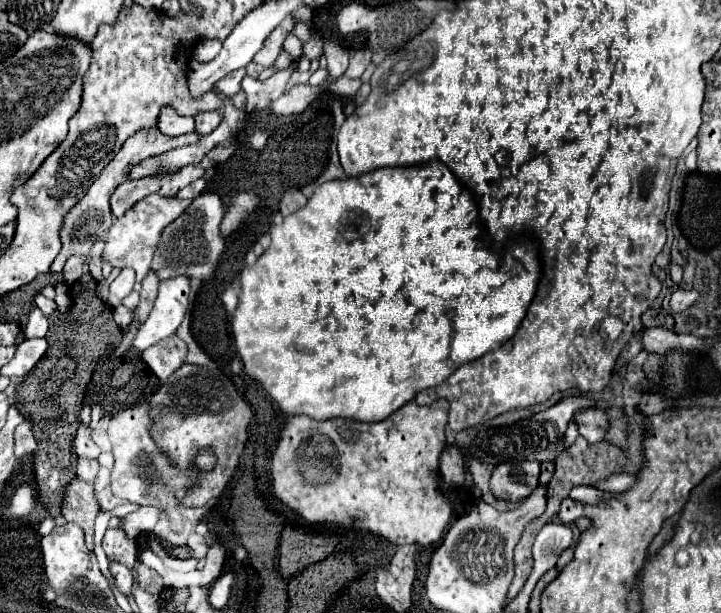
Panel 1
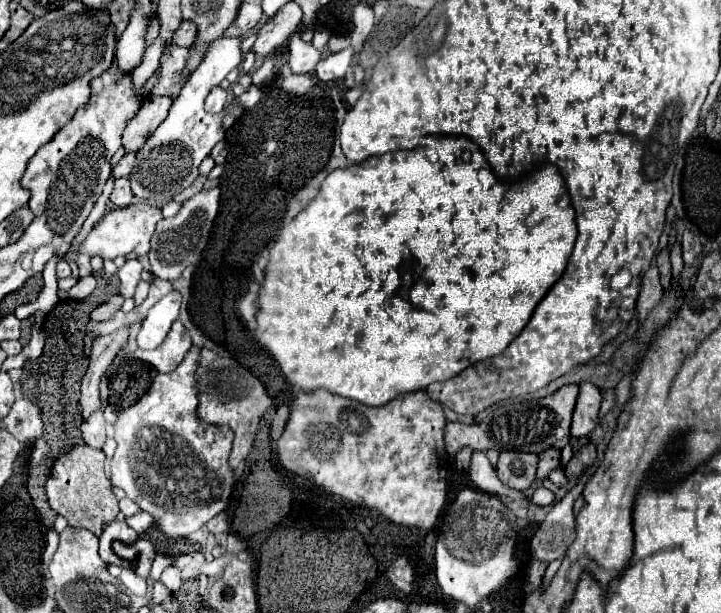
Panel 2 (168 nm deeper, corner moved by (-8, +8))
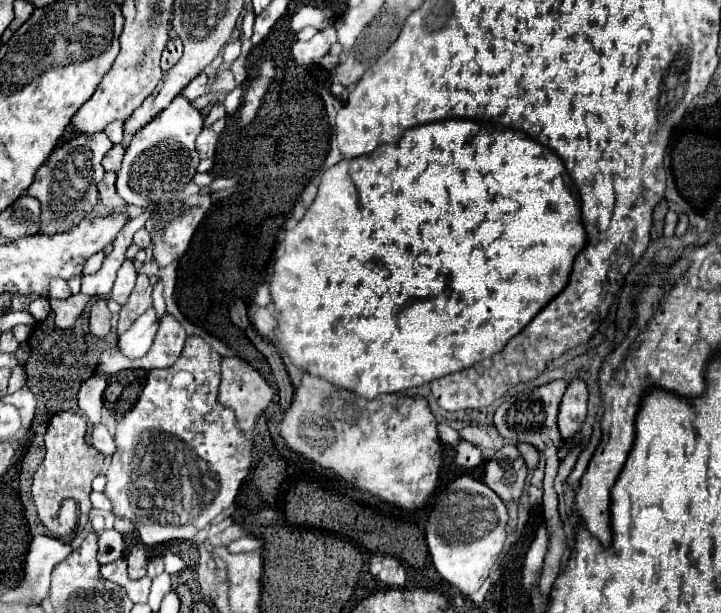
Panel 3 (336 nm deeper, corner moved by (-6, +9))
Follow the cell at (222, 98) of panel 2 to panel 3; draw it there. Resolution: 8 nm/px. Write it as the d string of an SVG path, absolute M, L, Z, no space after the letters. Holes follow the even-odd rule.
M199 74L199 78L195 78L195 80L187 86L187 90L183 90L183 94L185 94L189 100L197 100L197 98L203 96L207 90L209 90L207 74Z

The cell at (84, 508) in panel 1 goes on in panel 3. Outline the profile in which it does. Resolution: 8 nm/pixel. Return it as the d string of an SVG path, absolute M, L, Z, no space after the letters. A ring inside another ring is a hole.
M61 412L49 420L49 428L45 434L47 454L45 454L43 464L39 466L39 470L33 476L33 488L31 488L33 502L37 506L41 522L55 518L63 500L67 500L67 498L73 498L79 504L79 520L77 520L77 528L75 528L73 536L81 534L81 530L87 524L89 512L93 508L91 500L89 500L91 482L99 474L99 470L103 466L103 458L105 458L95 446L89 446L85 442L85 430L87 430L87 422L81 414Z

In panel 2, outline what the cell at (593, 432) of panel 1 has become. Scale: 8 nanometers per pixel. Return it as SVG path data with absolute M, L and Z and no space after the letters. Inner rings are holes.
M583 381L579 385L579 397L577 397L577 405L573 411L573 423L571 423L573 437L583 437L595 429L599 405L601 405L599 389L593 383Z

